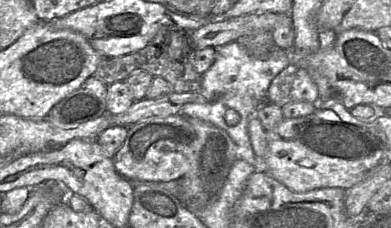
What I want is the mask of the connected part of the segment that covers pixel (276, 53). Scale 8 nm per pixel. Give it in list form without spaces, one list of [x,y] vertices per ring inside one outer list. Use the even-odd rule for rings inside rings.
[[[238,40],[214,48],[215,60],[210,68],[201,74],[200,79],[199,92],[201,93],[204,101],[184,104],[181,109],[181,114],[185,117],[201,119],[224,130],[237,147],[238,160],[244,160],[255,166],[257,171],[266,171],[266,165],[264,161],[256,157],[254,154],[248,135],[248,122],[252,117],[256,116],[256,113],[261,106],[267,104],[265,102],[265,98],[268,87],[272,80],[289,65],[288,51],[279,48],[273,48],[266,57],[255,57]],[[229,109],[235,110],[240,116],[240,121],[236,125],[228,125],[226,123],[225,113]]]

